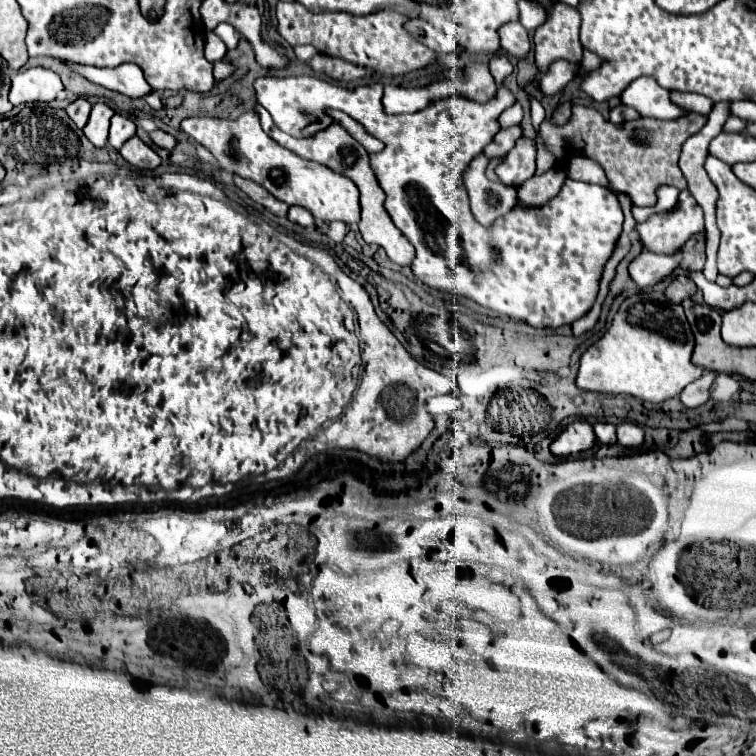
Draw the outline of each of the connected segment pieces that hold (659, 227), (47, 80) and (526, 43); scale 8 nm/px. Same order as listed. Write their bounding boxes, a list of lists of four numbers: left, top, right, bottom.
[[636,191,704,255],[8,67,62,105],[498,23,530,61]]

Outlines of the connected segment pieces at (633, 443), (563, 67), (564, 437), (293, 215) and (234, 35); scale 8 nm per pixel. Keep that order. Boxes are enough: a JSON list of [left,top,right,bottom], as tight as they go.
[[616,423,644,447],[540,59,580,95],[550,421,596,457],[288,207,316,227],[214,23,240,49]]

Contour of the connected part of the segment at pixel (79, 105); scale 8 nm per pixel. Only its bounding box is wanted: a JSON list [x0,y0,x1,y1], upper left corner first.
[66,99,92,129]

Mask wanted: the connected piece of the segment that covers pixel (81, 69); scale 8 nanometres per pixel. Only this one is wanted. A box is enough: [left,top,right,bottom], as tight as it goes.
[70,63,150,99]

